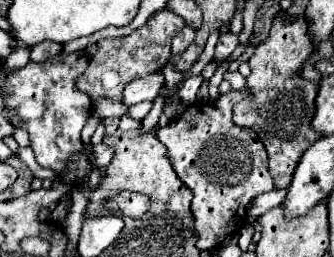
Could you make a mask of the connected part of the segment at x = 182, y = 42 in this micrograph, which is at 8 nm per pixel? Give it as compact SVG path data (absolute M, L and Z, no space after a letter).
M185 26L185 30L179 32L179 34L173 38L173 42L171 42L171 52L177 54L177 56L183 54L183 50L187 50L187 46L191 44L193 38L195 38L195 30L189 28L189 26Z

